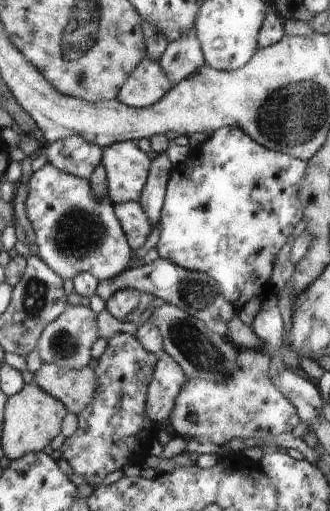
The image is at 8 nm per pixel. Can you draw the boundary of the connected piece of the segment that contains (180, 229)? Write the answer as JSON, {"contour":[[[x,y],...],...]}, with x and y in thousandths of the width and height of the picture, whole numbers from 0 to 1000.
{"contour":[[[667,249],[645,256],[618,282],[600,292],[582,295],[561,315],[521,325],[515,354],[506,358],[503,387],[497,389],[494,409],[485,417],[485,468],[476,476],[473,491],[482,503],[503,507],[576,530],[618,532],[633,538],[655,556],[664,558],[679,585],[709,599],[715,613],[733,609],[733,601],[776,577],[788,577],[788,566],[818,550],[830,519],[836,519],[836,503],[848,495],[848,487],[861,483],[873,460],[885,456],[885,448],[909,436],[915,429],[915,409],[897,395],[897,378],[909,368],[909,356],[927,339],[927,315],[885,307],[855,297],[824,295],[776,280],[742,256],[712,249]]]}

